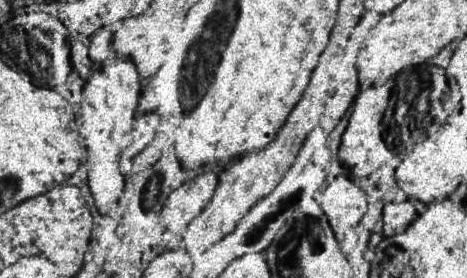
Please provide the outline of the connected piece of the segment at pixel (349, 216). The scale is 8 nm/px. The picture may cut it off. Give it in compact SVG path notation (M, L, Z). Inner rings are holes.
M337 177L323 189L321 205L337 227L355 227L367 211L367 197L349 177Z

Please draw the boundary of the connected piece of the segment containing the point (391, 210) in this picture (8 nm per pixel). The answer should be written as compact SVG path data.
M391 201L383 205L383 223L387 229L401 231L405 229L417 215L417 209L411 201Z

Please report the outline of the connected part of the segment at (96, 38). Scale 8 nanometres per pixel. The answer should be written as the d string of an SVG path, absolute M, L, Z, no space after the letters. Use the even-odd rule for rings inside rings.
M97 33L97 35L93 35L93 39L91 39L91 43L89 43L89 59L93 61L93 63L105 63L105 59L103 57L109 57L109 47L107 47L107 41L105 41L105 37L103 37L105 33Z

